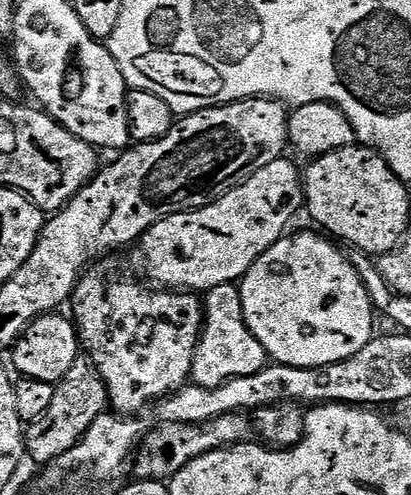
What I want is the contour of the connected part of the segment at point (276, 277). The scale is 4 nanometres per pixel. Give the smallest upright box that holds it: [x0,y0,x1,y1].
[238,231,377,367]

